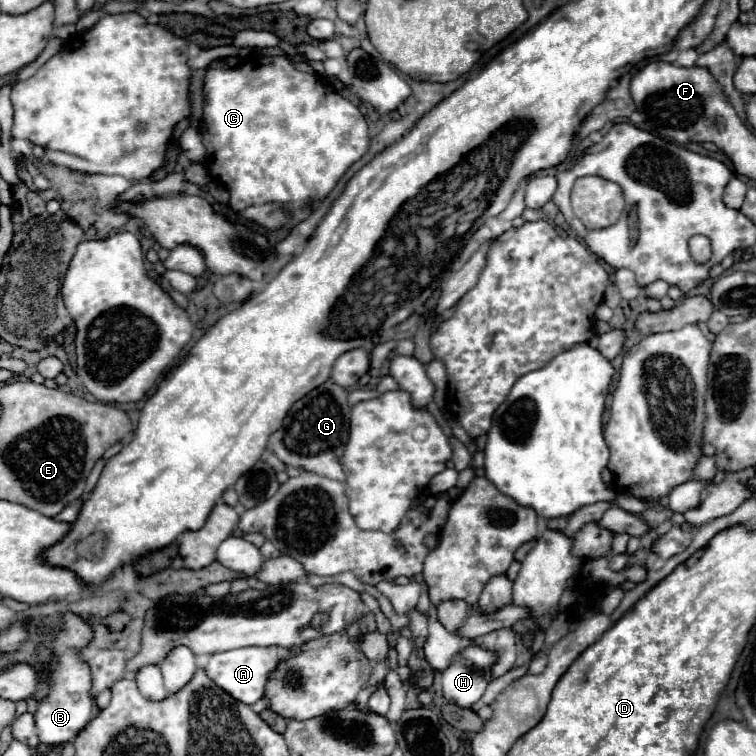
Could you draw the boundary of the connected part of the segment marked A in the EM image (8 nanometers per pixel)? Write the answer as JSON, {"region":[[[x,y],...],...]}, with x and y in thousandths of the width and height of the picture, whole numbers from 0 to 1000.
{"region":[[[319,856],[319,858],[279,866],[271,888],[306,922],[311,922],[319,930],[335,933],[337,927],[343,927],[351,919],[356,893],[366,885],[366,880],[369,880],[366,856]]]}

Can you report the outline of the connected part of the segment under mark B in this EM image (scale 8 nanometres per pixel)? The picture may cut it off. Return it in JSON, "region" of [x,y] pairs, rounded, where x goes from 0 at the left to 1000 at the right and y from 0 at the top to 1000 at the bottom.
{"region":[[[91,808],[83,813],[83,827],[81,835],[73,837],[67,848],[67,858],[73,866],[73,877],[67,880],[67,906],[65,906],[65,919],[54,925],[52,938],[46,943],[46,956],[52,967],[52,980],[60,985],[73,985],[73,983],[91,983],[102,975],[102,970],[118,956],[120,951],[120,938],[126,933],[126,925],[120,922],[120,882],[110,874],[107,861],[123,848],[126,835],[120,824]]]}

